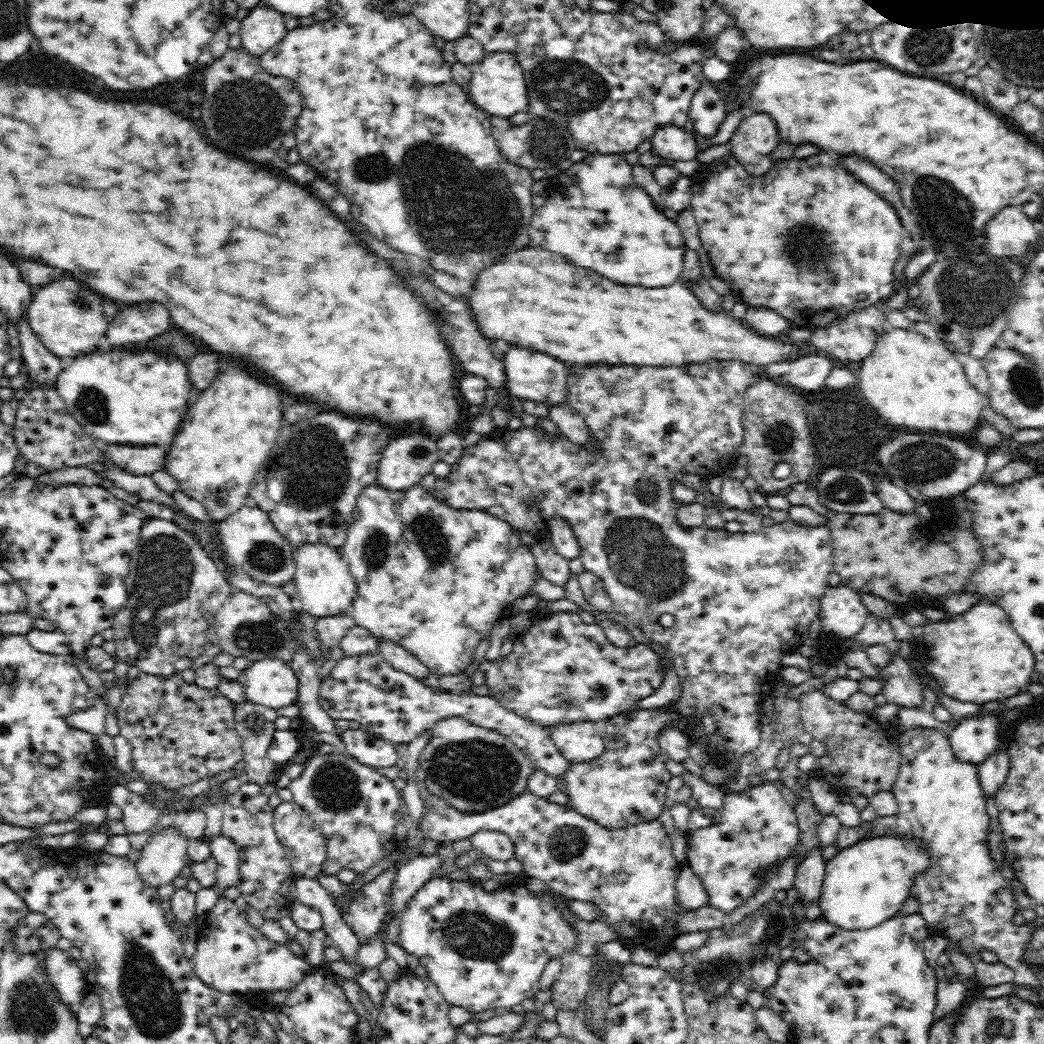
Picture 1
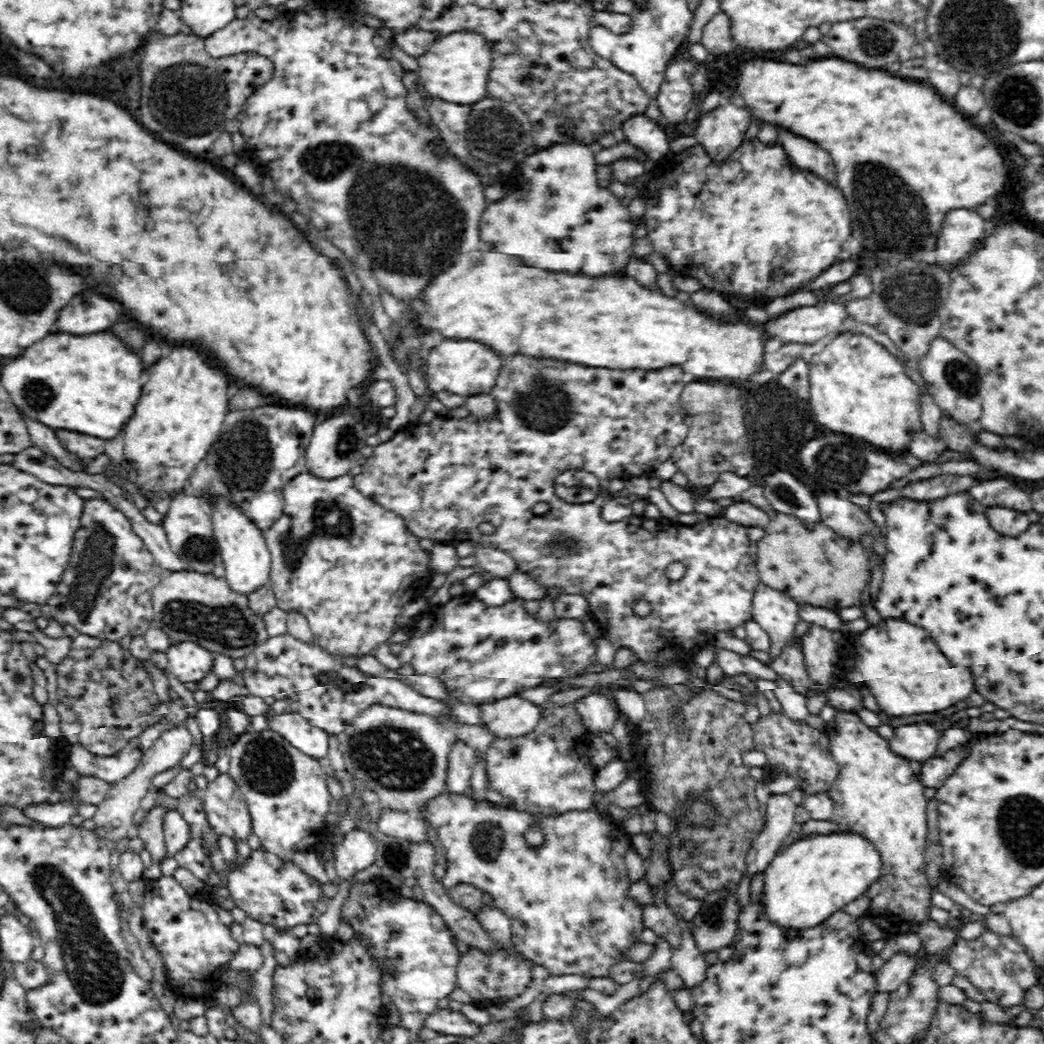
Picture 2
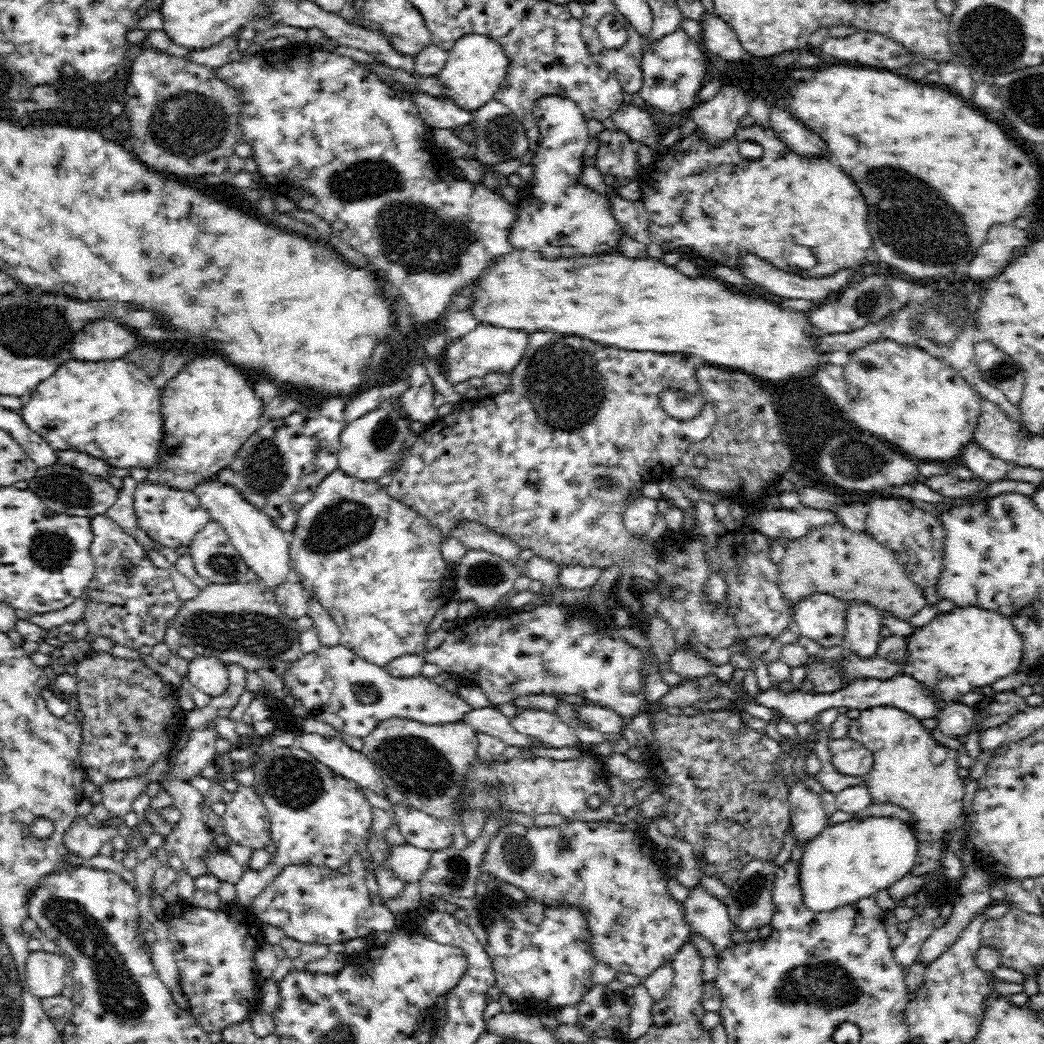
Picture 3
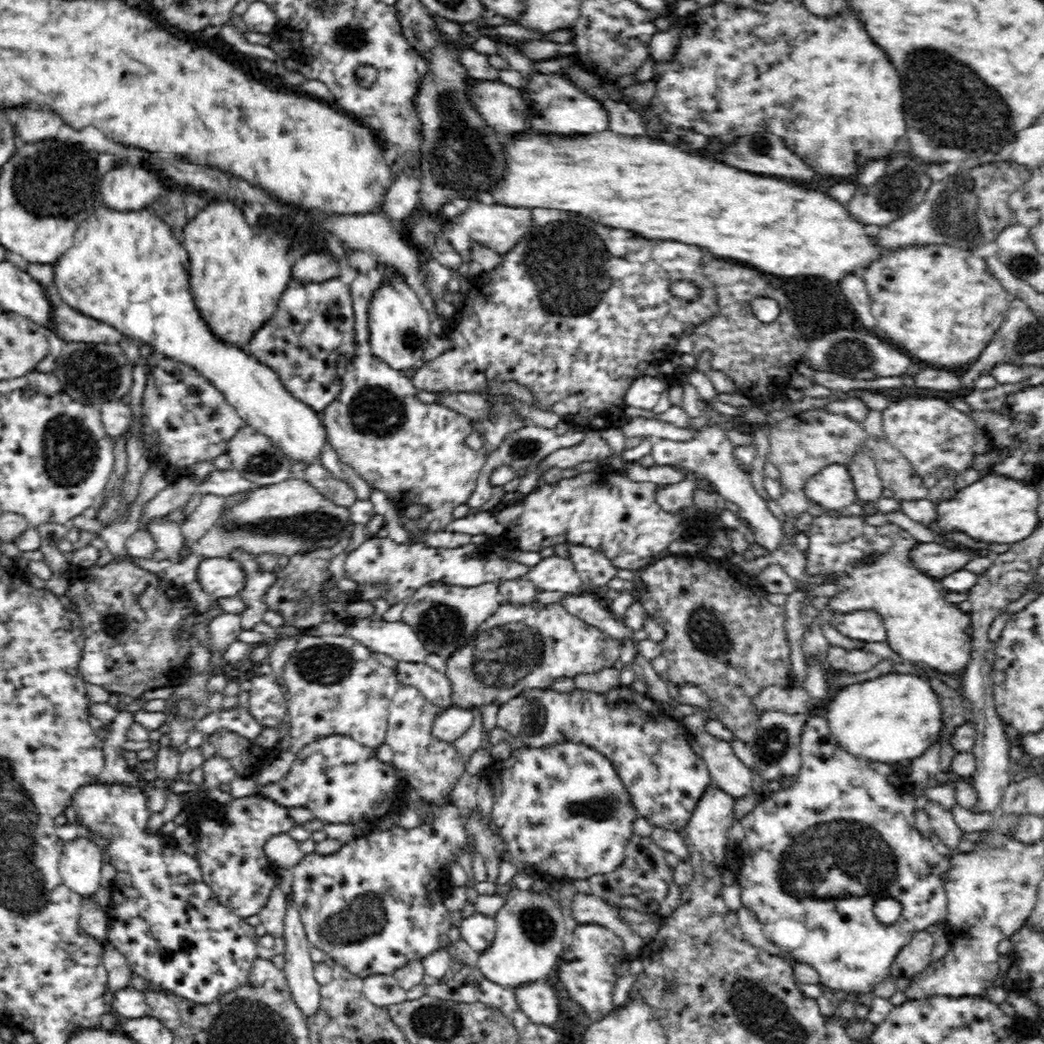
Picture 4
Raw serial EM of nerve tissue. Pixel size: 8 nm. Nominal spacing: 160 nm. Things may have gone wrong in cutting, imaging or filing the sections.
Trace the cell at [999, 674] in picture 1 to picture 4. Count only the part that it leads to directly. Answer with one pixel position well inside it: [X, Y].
[997, 509]

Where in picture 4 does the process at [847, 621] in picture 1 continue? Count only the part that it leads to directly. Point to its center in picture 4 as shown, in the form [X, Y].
[833, 489]

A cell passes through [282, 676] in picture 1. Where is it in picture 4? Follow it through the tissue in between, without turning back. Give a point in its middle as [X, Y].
[220, 575]

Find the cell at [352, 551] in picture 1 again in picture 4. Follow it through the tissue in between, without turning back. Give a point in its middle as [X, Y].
[414, 450]

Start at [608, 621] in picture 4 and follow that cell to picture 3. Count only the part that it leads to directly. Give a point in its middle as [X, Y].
[490, 721]

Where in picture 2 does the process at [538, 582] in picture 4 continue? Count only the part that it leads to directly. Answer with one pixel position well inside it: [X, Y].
[513, 716]

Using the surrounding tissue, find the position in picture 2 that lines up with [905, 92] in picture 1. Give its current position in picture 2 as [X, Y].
[857, 94]

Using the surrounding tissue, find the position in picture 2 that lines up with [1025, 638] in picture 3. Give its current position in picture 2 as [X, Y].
[970, 651]

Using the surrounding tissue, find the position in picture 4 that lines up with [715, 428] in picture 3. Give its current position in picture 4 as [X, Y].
[726, 321]

